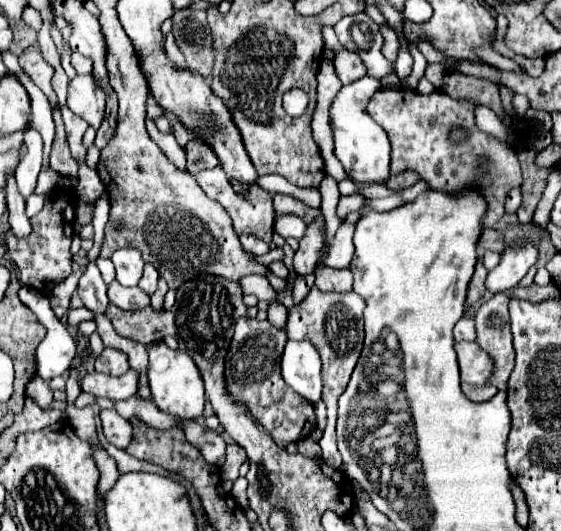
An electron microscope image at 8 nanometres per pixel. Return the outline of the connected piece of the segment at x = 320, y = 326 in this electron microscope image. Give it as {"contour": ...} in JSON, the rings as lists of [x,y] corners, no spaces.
{"contour":[[[312,287],[306,299],[300,305],[294,305],[288,311],[288,339],[294,341],[310,341],[322,359],[322,401],[326,403],[326,413],[328,413],[328,425],[324,429],[320,447],[322,447],[322,459],[328,465],[334,465],[334,469],[340,467],[342,457],[336,447],[336,409],[338,409],[338,397],[344,393],[350,375],[356,367],[356,361],[362,351],[360,343],[360,333],[364,341],[364,311],[366,303],[362,297],[358,297],[354,291],[350,293],[322,293],[318,287]]]}

